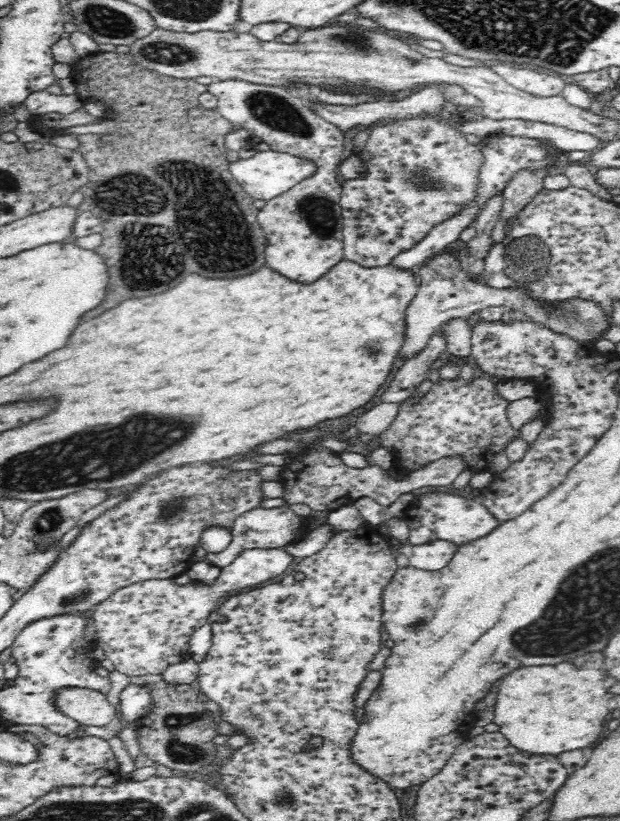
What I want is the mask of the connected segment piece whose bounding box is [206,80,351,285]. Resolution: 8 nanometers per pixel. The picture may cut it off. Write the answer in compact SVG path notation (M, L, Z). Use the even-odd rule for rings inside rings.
M214 80L206 88L218 99L216 112L236 128L252 131L254 143L264 142L270 145L270 150L300 155L318 163L318 172L312 178L267 200L257 214L268 237L268 268L298 285L314 285L332 266L345 259L340 206L342 185L336 178L338 166L351 151L349 136L316 114L294 90L242 80Z

